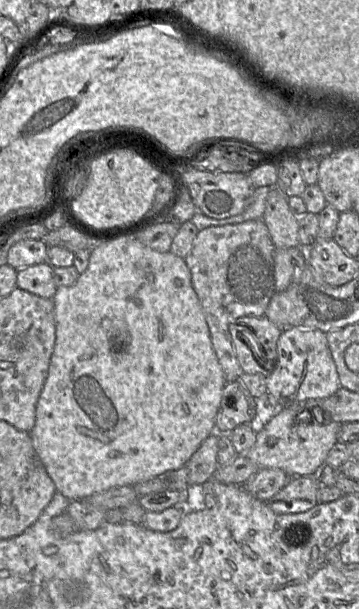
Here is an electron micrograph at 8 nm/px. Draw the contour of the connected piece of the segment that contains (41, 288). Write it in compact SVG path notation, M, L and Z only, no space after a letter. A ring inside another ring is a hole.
M45 262L17 270L17 287L42 298L53 299L57 291L53 268Z

